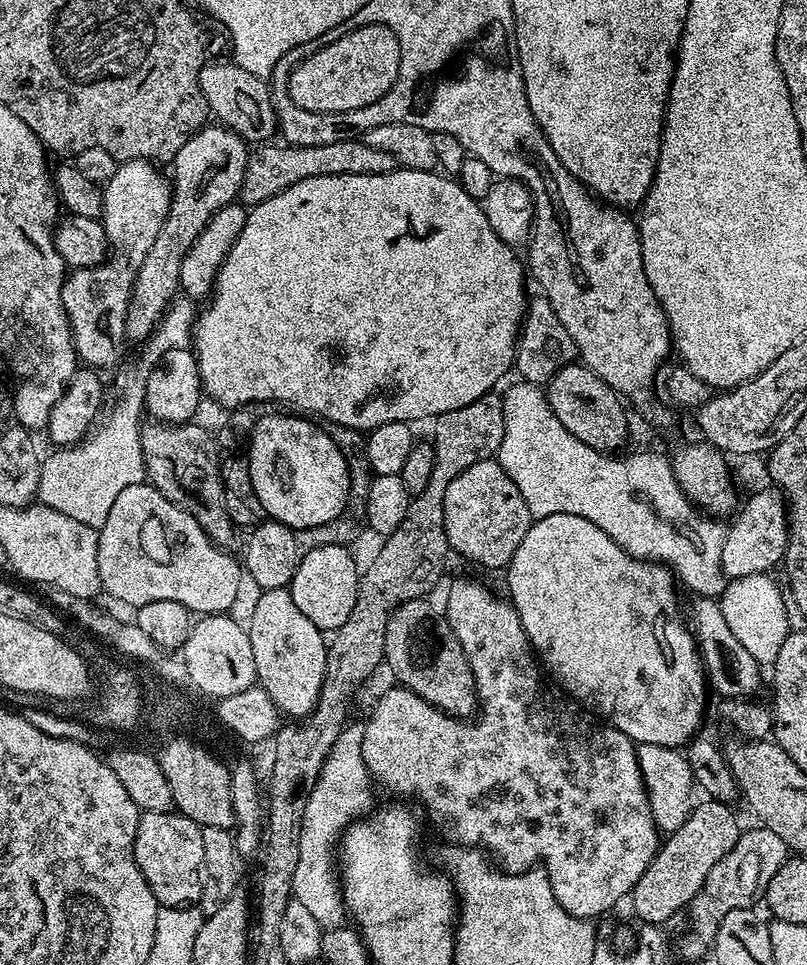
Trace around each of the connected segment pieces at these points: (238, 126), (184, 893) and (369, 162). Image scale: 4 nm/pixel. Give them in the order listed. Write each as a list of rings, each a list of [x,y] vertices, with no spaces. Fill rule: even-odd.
[[[234,62],[228,64],[205,63],[200,72],[202,94],[208,103],[208,111],[216,116],[223,127],[235,132],[241,140],[253,142],[268,142],[273,135],[277,135],[276,111],[272,105],[272,93],[267,79],[255,77],[247,70],[242,70]]]
[[[141,812],[138,834],[134,838],[134,858],[157,904],[178,908],[199,901],[204,889],[206,862],[202,851],[202,828],[181,812]]]
[[[353,138],[342,142],[333,142],[331,146],[279,146],[280,148],[268,148],[272,146],[260,146],[248,157],[246,174],[242,178],[239,199],[245,205],[255,206],[266,202],[266,198],[274,198],[274,194],[282,194],[294,182],[302,182],[302,178],[318,178],[330,174],[382,174],[396,171],[398,165],[394,154],[385,154],[383,150],[374,150],[374,146],[366,146],[363,138]]]

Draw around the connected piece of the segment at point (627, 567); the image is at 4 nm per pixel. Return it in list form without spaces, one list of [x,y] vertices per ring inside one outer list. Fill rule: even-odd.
[[[550,514],[541,520],[533,519],[530,530],[526,530],[526,538],[522,538],[522,542],[518,542],[518,550],[514,550],[514,558],[507,566],[506,575],[509,592],[507,595],[511,604],[516,607],[518,618],[528,635],[529,645],[542,664],[544,659],[543,667],[548,667],[560,679],[559,687],[571,699],[579,702],[585,709],[597,708],[604,715],[601,717],[607,718],[613,728],[622,730],[622,734],[626,734],[637,745],[653,744],[680,750],[701,731],[700,723],[704,720],[704,688],[706,692],[704,663],[700,660],[696,638],[682,615],[682,608],[680,612],[680,600],[676,597],[678,581],[672,575],[671,568],[647,558],[626,554],[626,550],[622,550],[622,546],[618,546],[614,538],[606,534],[606,530],[598,530],[594,522],[578,518],[578,514]]]

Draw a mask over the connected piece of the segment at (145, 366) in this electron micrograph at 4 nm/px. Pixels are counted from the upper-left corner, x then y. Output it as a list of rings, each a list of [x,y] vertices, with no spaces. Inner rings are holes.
[[[183,294],[177,295],[176,299],[168,305],[167,311],[164,312],[164,317],[160,319],[159,323],[156,324],[156,329],[142,341],[139,345],[140,348],[136,352],[136,361],[129,366],[125,372],[117,371],[113,378],[112,384],[110,380],[110,392],[116,395],[116,405],[112,409],[109,407],[107,409],[106,415],[99,421],[98,427],[89,435],[87,438],[80,441],[79,444],[75,446],[64,446],[59,450],[56,450],[56,453],[53,456],[45,455],[43,457],[42,463],[40,465],[40,477],[38,478],[38,494],[36,495],[36,500],[39,503],[43,504],[45,508],[53,508],[58,510],[58,514],[66,514],[66,518],[74,518],[74,522],[82,522],[86,526],[99,530],[100,527],[106,522],[106,514],[110,514],[110,506],[114,506],[114,501],[118,499],[118,494],[122,494],[122,490],[126,490],[126,486],[134,486],[135,484],[145,483],[146,480],[146,469],[144,466],[144,455],[142,454],[142,442],[140,441],[140,430],[142,427],[142,419],[140,420],[140,415],[143,417],[145,415],[146,409],[143,405],[144,395],[146,394],[146,382],[150,378],[150,374],[159,366],[160,360],[166,355],[170,354],[170,350],[178,350],[179,348],[191,349],[194,344],[194,333],[196,330],[196,317],[198,315],[198,304],[197,301],[190,299],[189,296]]]

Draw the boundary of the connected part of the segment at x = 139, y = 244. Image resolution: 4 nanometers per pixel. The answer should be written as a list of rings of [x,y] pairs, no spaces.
[[[126,160],[117,163],[114,178],[103,185],[104,215],[110,255],[103,264],[93,268],[69,271],[64,278],[64,309],[72,327],[72,338],[77,357],[84,360],[89,369],[115,369],[120,351],[126,345],[124,326],[128,302],[132,297],[132,283],[136,281],[146,253],[154,246],[162,222],[166,222],[168,207],[172,201],[172,189],[167,175],[164,176],[151,160]]]

